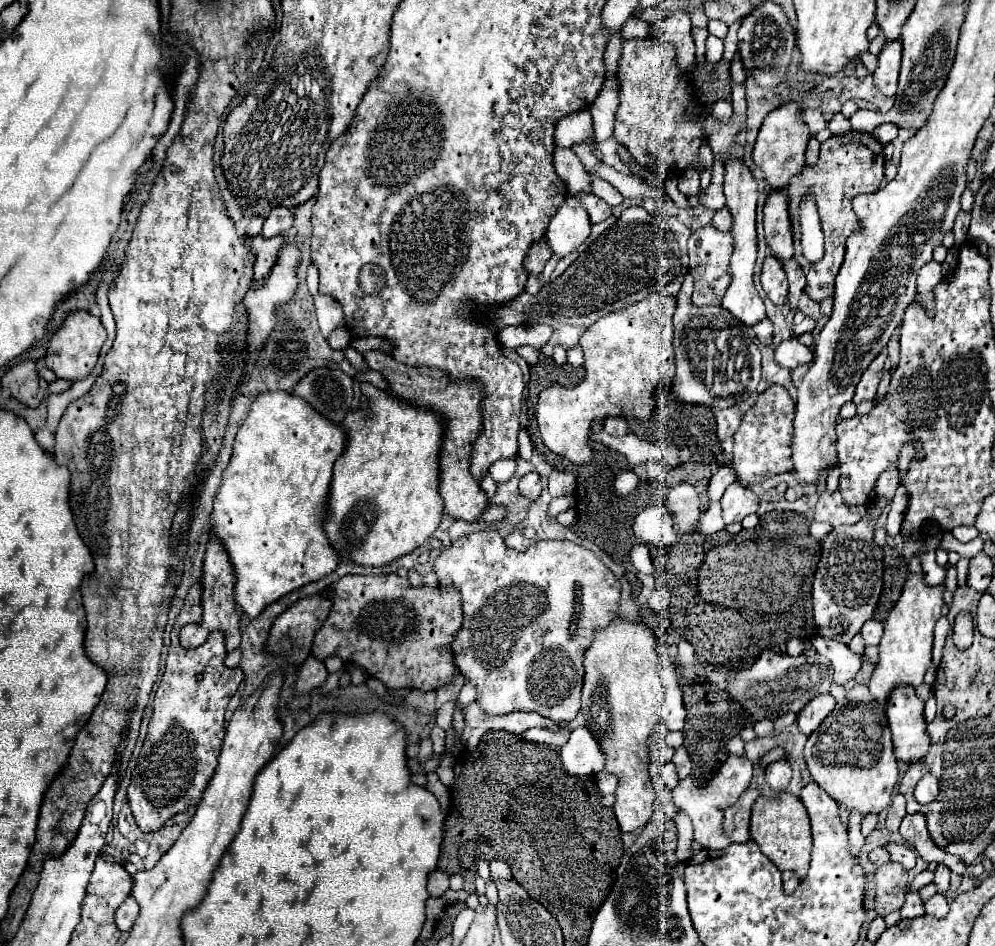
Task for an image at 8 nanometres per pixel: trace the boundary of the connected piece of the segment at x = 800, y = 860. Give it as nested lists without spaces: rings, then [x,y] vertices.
[[[780,793],[776,797],[758,797],[752,805],[750,835],[758,843],[760,851],[780,871],[790,869],[790,871],[796,871],[800,877],[806,875],[808,863],[810,863],[812,833],[810,833],[810,819],[800,797],[790,795],[790,793]]]

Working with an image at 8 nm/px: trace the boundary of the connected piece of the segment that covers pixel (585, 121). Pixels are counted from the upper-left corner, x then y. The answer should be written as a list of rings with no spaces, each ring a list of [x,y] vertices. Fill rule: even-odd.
[[[578,111],[562,117],[556,123],[556,133],[554,141],[560,147],[576,147],[588,141],[594,141],[594,127],[592,127],[592,117],[590,111]]]

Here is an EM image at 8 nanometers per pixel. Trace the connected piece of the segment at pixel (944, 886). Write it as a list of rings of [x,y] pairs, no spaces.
[[[940,863],[934,873],[936,873],[934,883],[938,885],[938,893],[946,893],[948,891],[948,883],[950,883],[950,869]]]

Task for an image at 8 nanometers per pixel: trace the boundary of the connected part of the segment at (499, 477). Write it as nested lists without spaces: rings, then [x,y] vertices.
[[[515,459],[498,460],[491,465],[489,474],[496,483],[504,483],[514,475],[516,468]]]

